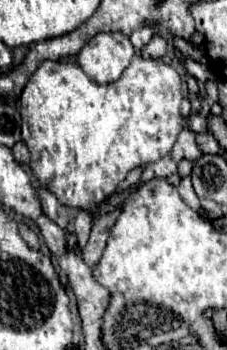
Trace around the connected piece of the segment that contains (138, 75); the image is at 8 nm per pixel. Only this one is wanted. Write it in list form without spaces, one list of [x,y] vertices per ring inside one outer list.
[[[134,55],[120,79],[108,85],[96,85],[94,81],[90,81],[76,63],[44,61],[44,65],[40,65],[28,79],[20,95],[22,139],[30,149],[30,169],[38,177],[40,185],[50,189],[62,205],[90,211],[118,189],[128,171],[132,171],[134,167],[144,167],[168,155],[182,127],[188,127],[194,133],[208,131],[206,123],[210,109],[202,107],[198,115],[182,119],[180,103],[180,75],[162,61]]]

